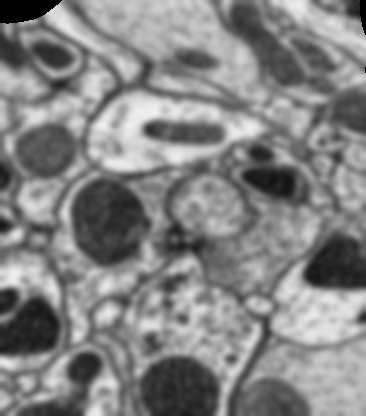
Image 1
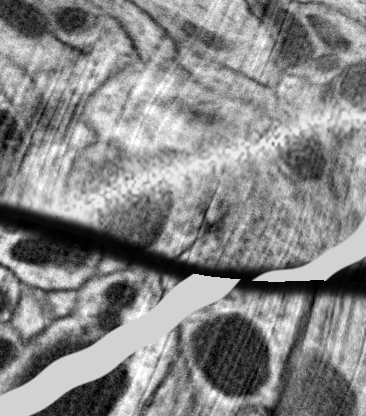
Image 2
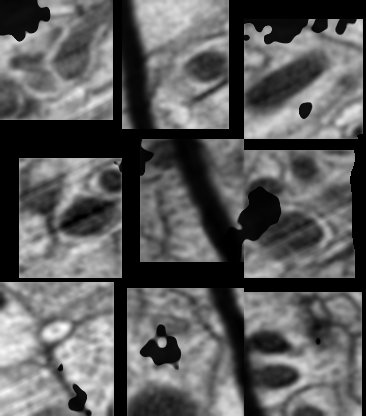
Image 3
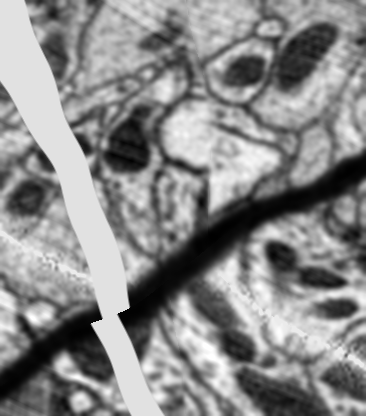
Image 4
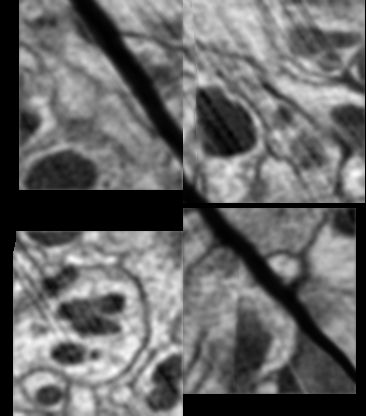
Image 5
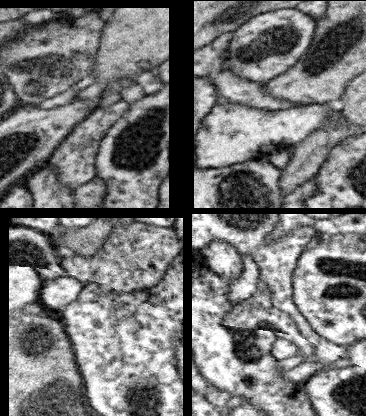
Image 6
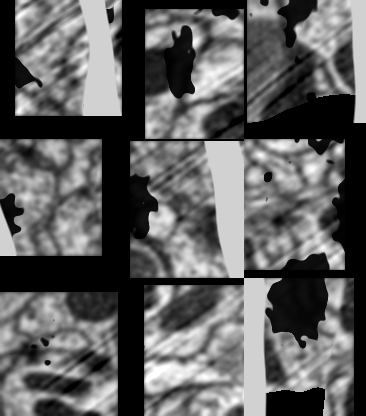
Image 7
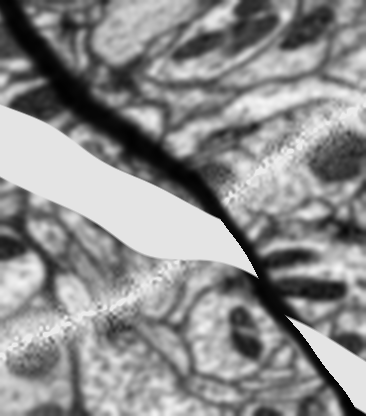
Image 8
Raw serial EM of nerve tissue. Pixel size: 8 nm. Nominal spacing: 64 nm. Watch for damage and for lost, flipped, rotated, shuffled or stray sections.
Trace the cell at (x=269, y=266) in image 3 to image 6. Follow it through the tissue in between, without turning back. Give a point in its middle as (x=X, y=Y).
(x=356, y=223)

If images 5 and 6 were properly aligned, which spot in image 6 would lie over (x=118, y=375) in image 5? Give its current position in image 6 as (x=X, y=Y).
(x=327, y=339)

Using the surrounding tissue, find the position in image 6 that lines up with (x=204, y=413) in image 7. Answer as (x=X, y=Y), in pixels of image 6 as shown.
(x=338, y=161)

